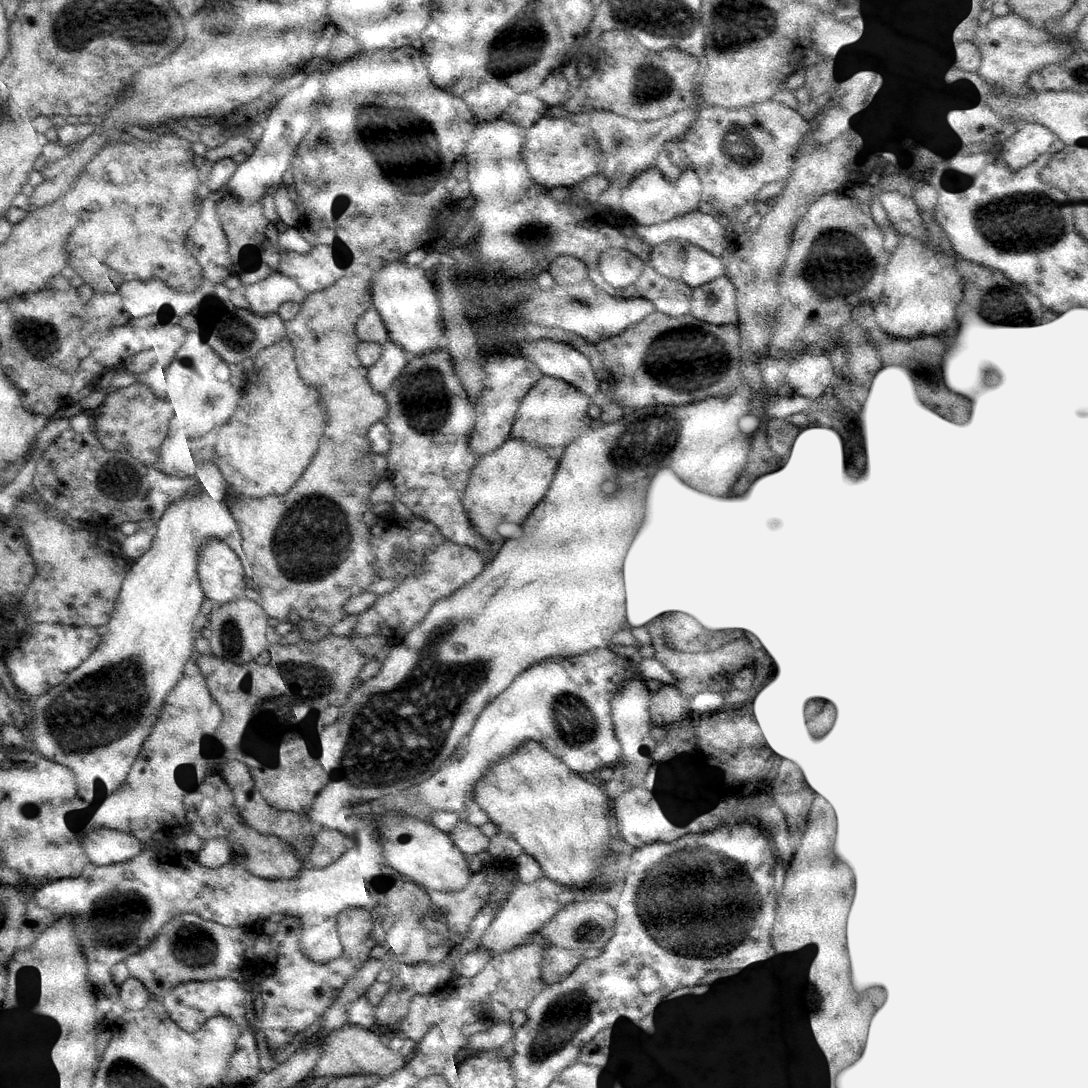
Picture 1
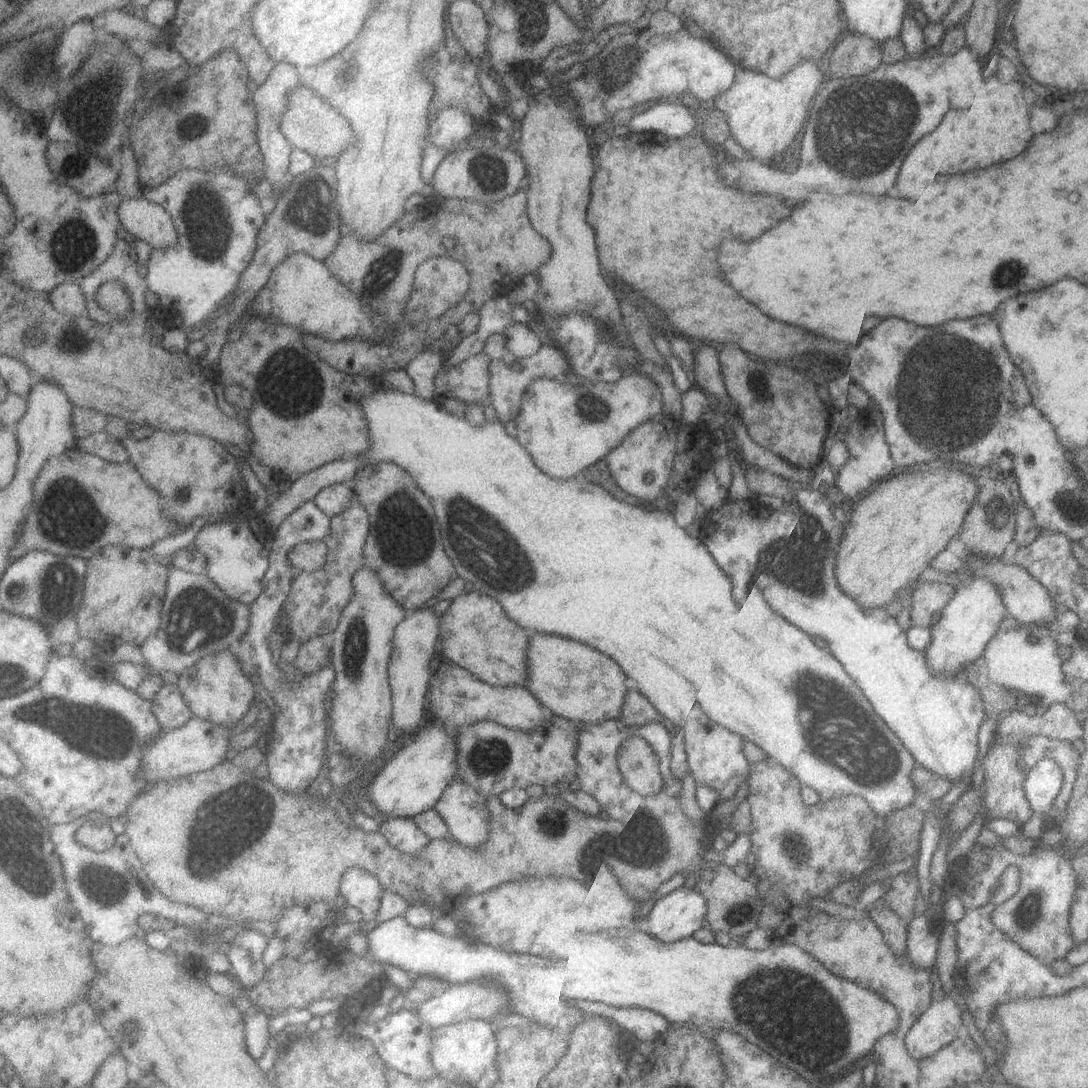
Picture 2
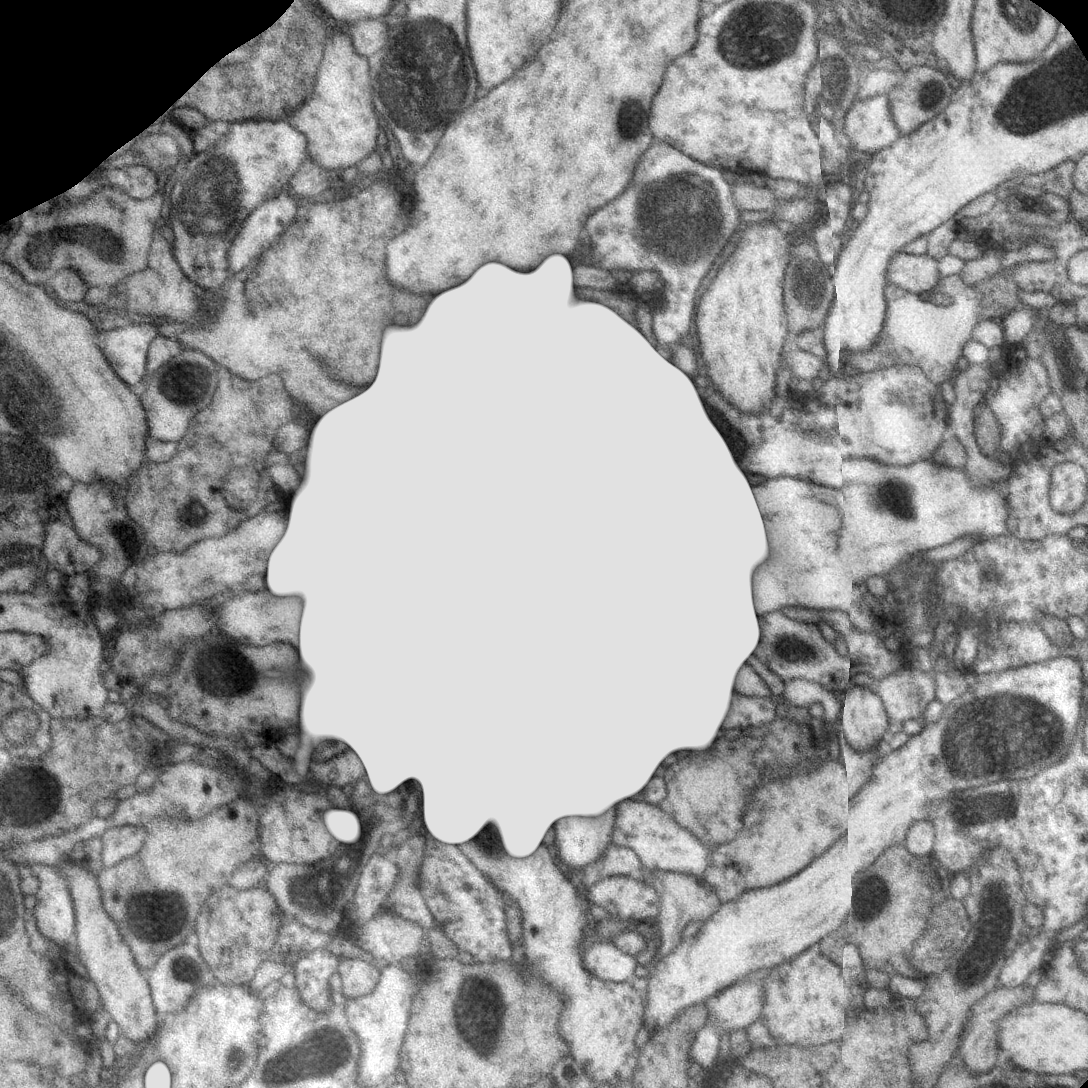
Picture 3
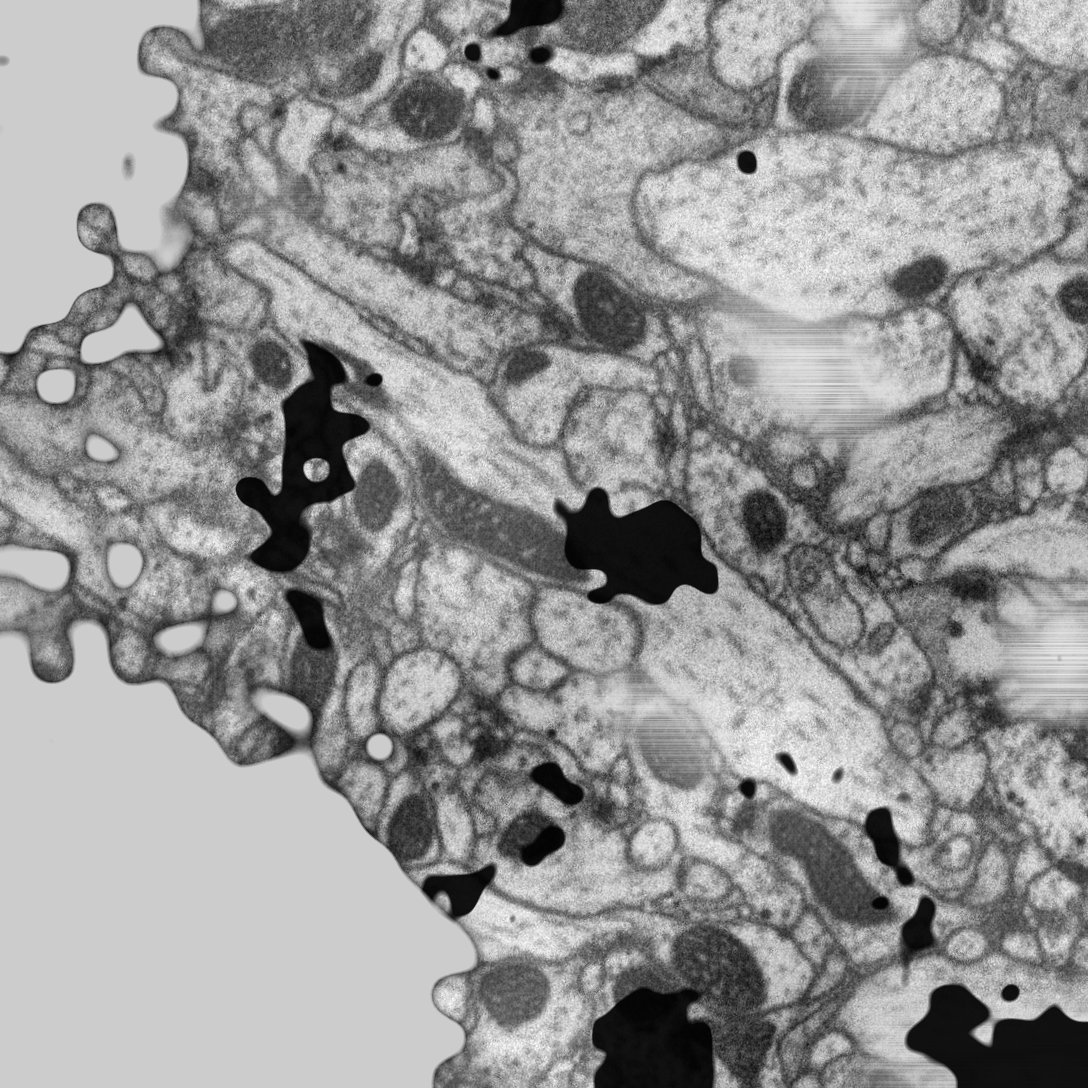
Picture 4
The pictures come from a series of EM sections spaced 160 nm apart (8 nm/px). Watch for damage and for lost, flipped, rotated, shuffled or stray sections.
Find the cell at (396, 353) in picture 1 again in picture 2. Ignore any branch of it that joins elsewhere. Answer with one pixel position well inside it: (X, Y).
(466, 809)

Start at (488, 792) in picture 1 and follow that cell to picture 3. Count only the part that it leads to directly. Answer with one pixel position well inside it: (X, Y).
(741, 321)

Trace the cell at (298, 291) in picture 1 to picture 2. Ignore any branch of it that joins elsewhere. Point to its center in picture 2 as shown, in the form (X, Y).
(781, 999)

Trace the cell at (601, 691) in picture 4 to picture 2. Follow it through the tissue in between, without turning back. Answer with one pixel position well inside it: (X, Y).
(598, 775)

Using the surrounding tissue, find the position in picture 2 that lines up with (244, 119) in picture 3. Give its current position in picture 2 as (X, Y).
(709, 38)

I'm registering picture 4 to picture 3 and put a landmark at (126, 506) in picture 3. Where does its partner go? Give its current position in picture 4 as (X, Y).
(315, 156)

